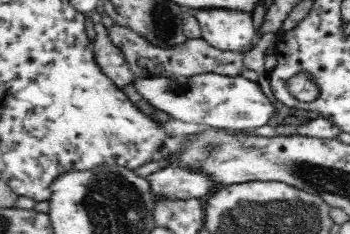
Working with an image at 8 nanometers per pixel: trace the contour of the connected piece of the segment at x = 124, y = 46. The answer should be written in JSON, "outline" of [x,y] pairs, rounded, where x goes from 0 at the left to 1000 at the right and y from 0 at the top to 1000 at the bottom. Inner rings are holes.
{"outline":[[[351,98],[326,107],[309,132],[314,167],[354,231],[377,308],[391,329],[411,325],[546,325],[574,312],[609,312],[649,325],[686,325],[686,303],[697,295],[697,244],[703,214],[637,214],[606,197],[603,184],[571,167],[531,167],[520,184],[491,201],[451,201],[423,167],[391,145],[380,124],[366,120]]]}

